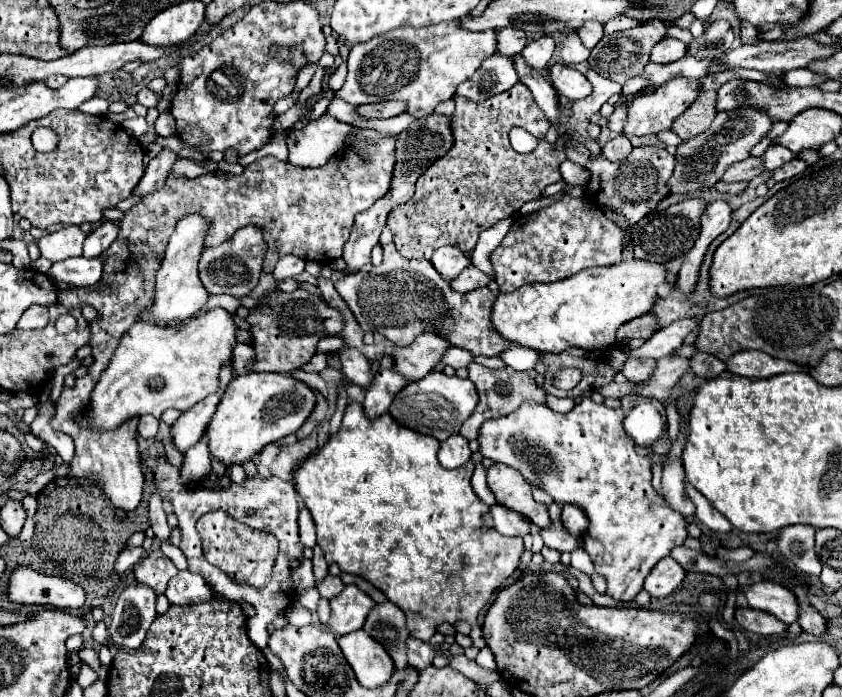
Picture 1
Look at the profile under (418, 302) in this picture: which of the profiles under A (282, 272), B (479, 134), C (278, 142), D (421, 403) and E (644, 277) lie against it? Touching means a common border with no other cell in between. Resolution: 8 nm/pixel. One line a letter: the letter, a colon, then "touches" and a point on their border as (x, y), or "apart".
A: apart
B: touches (406, 256)
C: apart
D: apart
E: touches (495, 329)

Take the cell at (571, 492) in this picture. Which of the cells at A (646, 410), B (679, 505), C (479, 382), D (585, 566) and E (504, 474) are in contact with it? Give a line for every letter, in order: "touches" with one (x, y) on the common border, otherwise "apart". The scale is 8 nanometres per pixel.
A: touches (625, 429)
B: touches (672, 508)
C: touches (508, 412)
D: touches (588, 557)
E: touches (516, 469)

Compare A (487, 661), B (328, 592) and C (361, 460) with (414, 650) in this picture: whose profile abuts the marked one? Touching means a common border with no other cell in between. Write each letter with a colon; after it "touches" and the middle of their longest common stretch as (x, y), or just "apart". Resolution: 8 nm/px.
A: apart
B: apart
C: touches (419, 639)

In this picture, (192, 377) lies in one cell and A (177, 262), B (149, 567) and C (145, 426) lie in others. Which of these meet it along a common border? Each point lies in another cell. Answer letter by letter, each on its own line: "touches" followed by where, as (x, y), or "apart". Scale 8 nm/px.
A: touches (155, 323)
B: apart
C: touches (151, 416)

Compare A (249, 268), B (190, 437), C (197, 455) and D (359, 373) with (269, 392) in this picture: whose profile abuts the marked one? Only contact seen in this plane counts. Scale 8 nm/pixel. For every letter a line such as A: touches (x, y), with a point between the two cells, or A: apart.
A: apart
B: touches (217, 406)
C: touches (208, 448)
D: apart

